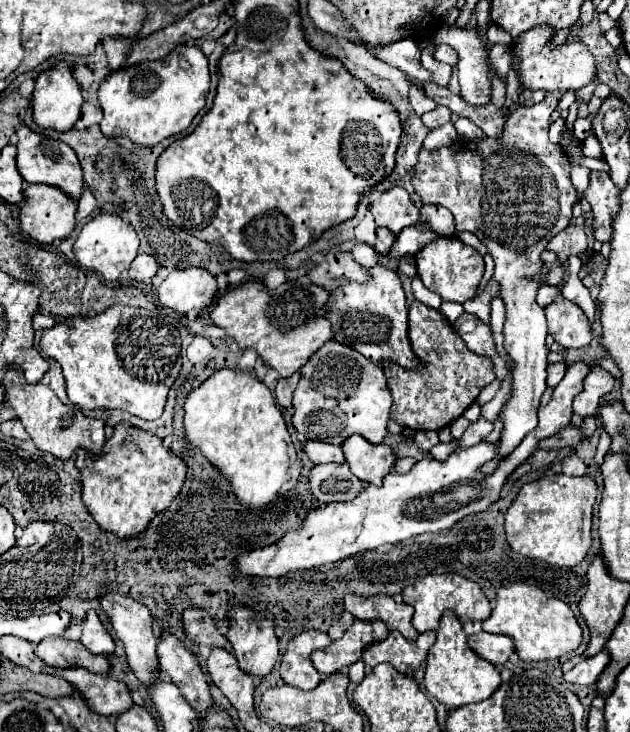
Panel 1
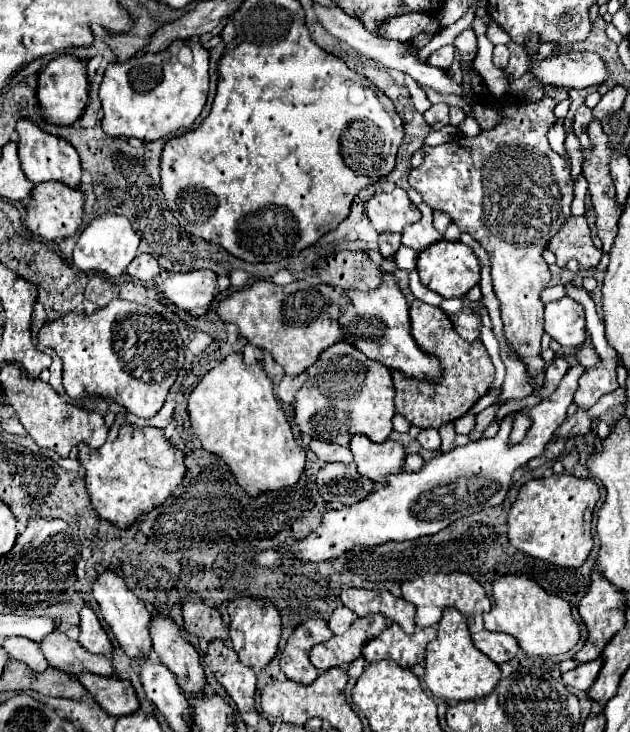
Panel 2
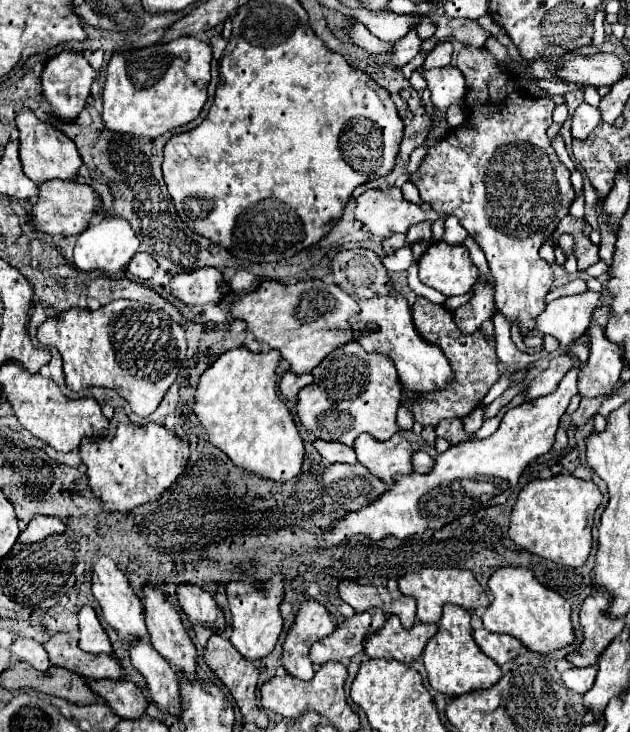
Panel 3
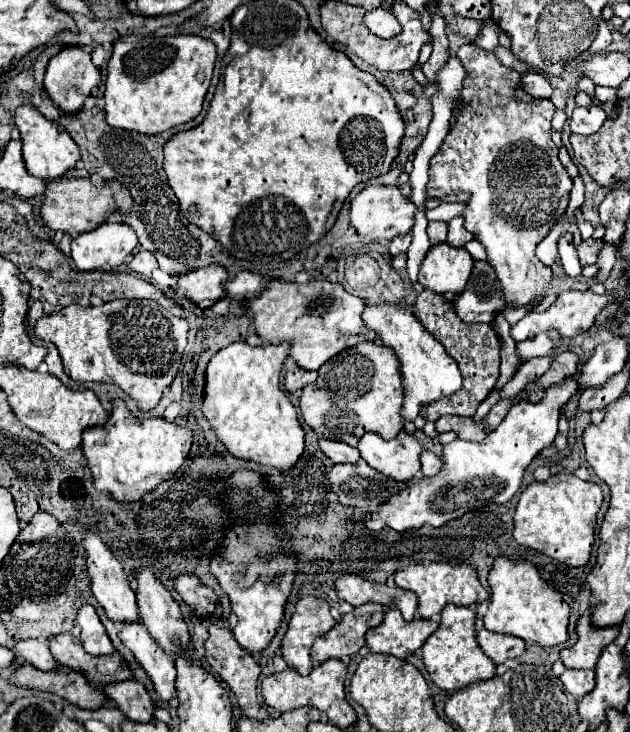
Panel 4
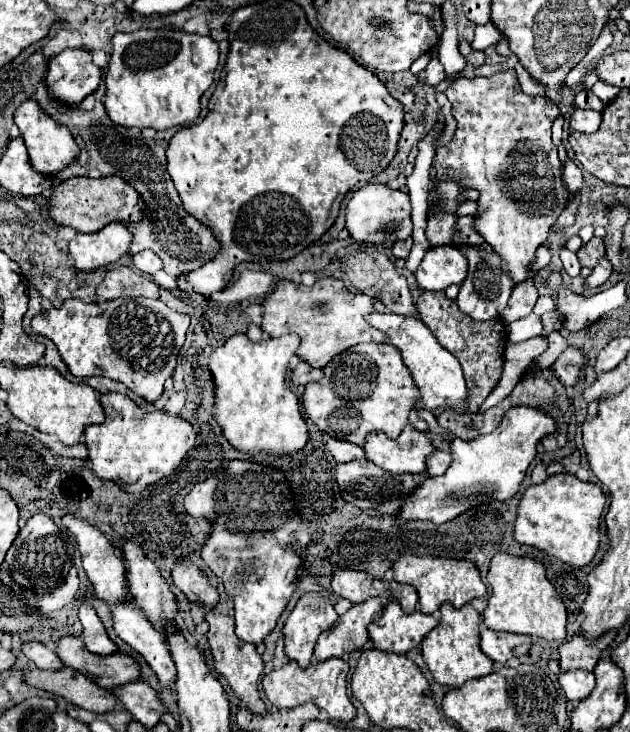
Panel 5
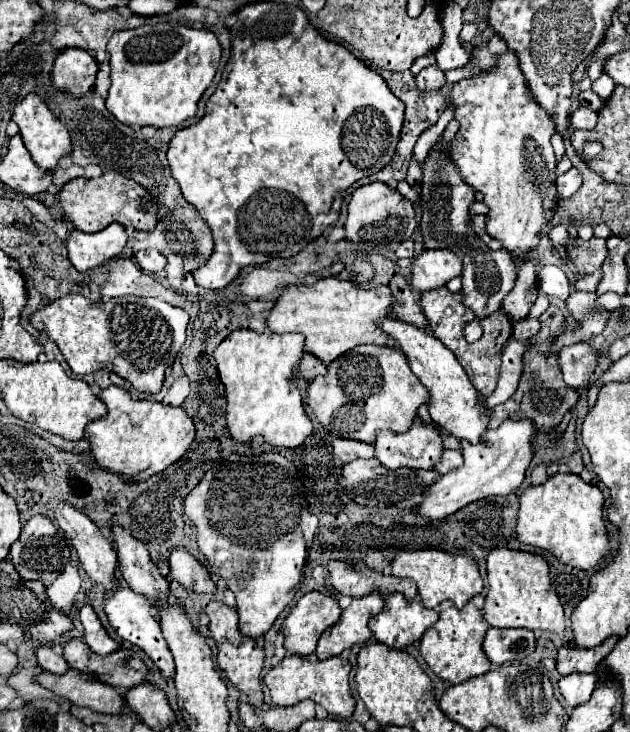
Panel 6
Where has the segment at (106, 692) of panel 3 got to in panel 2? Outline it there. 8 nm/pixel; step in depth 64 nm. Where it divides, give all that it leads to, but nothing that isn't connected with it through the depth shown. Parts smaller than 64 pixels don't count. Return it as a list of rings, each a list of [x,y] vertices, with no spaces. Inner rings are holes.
[[[82,672],[76,676],[88,694],[104,706],[104,710],[112,716],[130,716],[140,710],[140,700],[128,680],[120,678],[100,678],[90,672]]]

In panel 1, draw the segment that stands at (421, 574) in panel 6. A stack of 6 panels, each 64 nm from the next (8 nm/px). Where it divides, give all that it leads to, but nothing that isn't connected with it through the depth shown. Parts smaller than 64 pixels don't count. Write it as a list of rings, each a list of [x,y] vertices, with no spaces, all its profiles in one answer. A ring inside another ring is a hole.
[[[432,574],[432,576],[426,576],[426,578],[414,582],[412,586],[406,586],[402,596],[404,596],[404,602],[414,606],[414,610],[416,610],[414,618],[412,618],[412,624],[418,632],[436,630],[444,610],[454,610],[462,624],[466,624],[470,620],[484,620],[490,614],[490,602],[488,602],[486,594],[482,592],[480,584],[476,584],[476,582],[472,582],[464,576],[458,576],[458,574]]]

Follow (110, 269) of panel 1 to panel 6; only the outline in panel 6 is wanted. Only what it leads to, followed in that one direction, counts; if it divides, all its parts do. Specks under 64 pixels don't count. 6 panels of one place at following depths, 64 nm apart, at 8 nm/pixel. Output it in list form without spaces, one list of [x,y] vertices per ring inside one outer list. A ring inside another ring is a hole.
[[[118,222],[110,224],[108,230],[96,234],[72,230],[66,238],[68,258],[78,272],[86,272],[114,256],[120,256],[126,246],[126,240],[128,240],[126,228],[120,226]]]

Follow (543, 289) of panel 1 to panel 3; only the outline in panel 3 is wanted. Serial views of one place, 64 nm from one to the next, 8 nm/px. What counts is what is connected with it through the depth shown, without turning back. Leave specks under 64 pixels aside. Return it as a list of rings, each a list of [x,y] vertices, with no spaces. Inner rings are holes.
[[[576,279],[561,287],[550,290],[545,298],[545,303],[548,304],[562,296],[574,295],[583,293],[587,290],[586,282],[581,279]]]

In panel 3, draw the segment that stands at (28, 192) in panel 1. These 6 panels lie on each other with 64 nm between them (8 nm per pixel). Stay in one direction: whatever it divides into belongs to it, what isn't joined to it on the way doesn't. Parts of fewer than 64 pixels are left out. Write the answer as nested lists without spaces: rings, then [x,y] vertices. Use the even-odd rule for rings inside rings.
[[[48,180],[40,184],[38,204],[34,206],[34,226],[40,232],[52,234],[52,236],[82,234],[88,228],[90,220],[98,216],[98,208],[100,208],[100,194],[92,186],[76,180]]]

